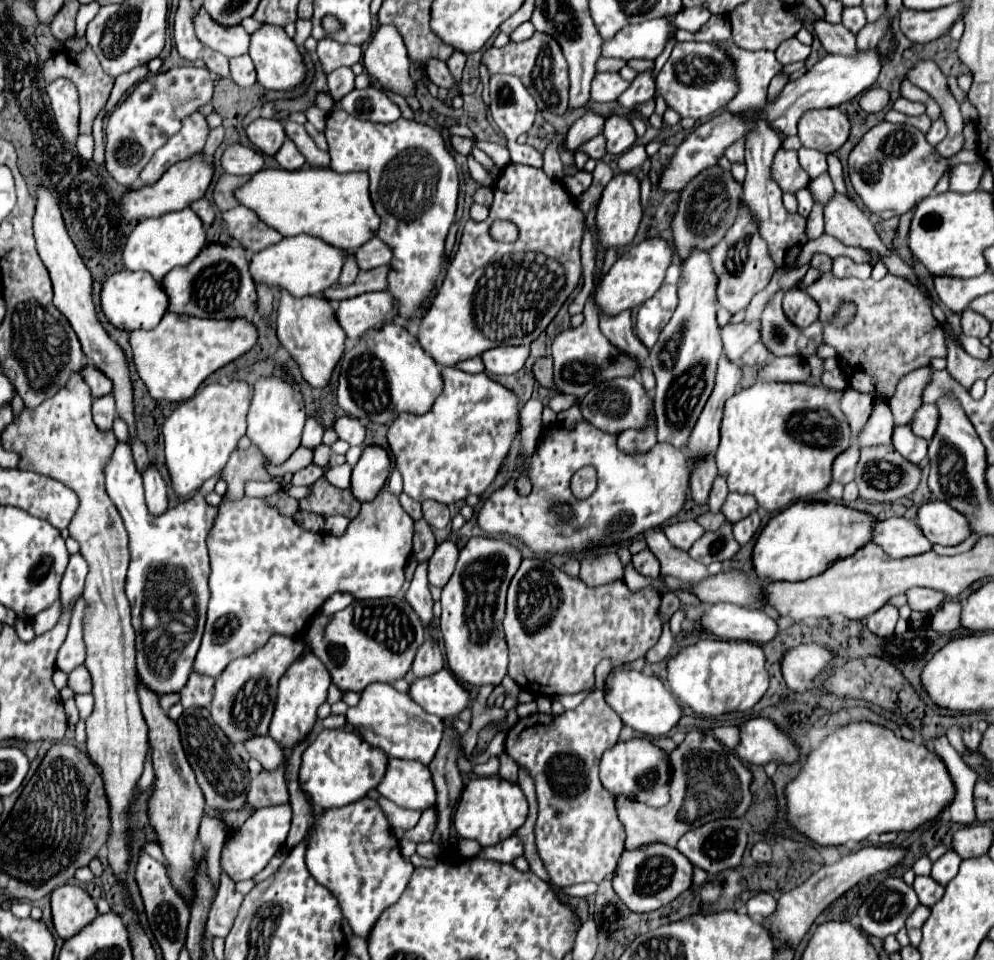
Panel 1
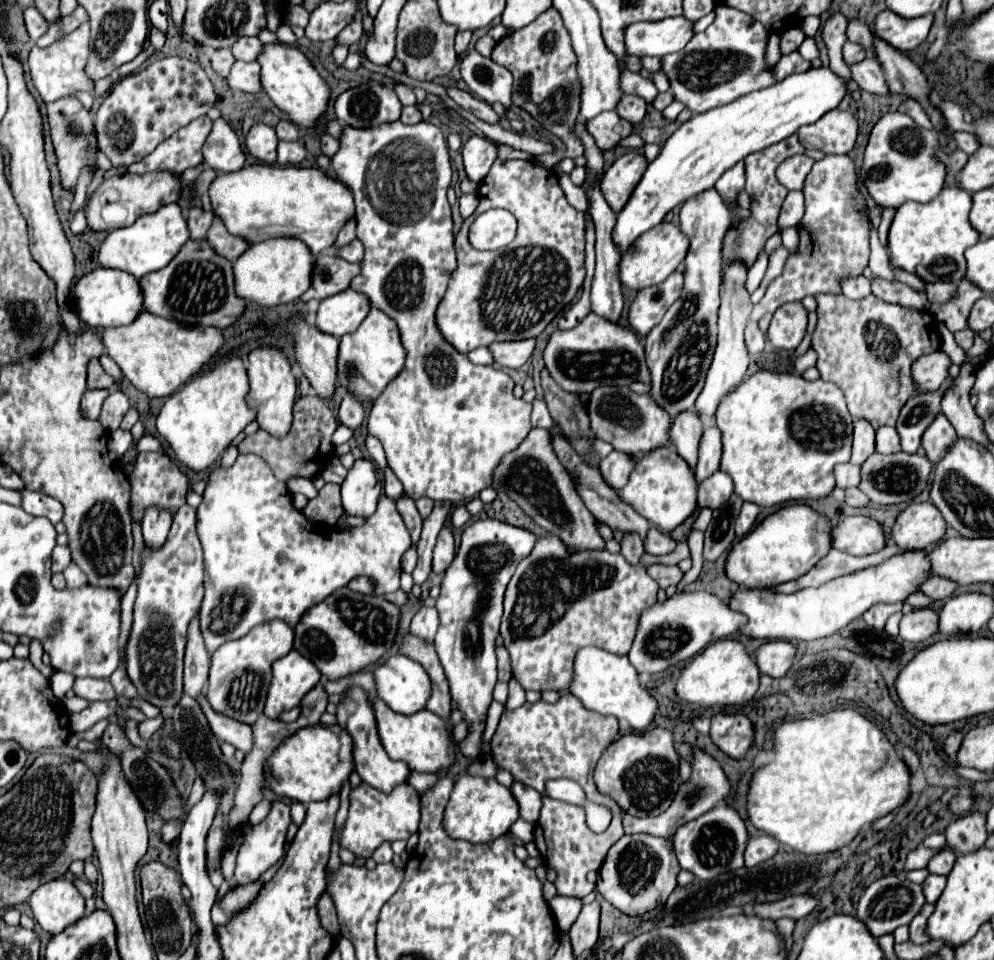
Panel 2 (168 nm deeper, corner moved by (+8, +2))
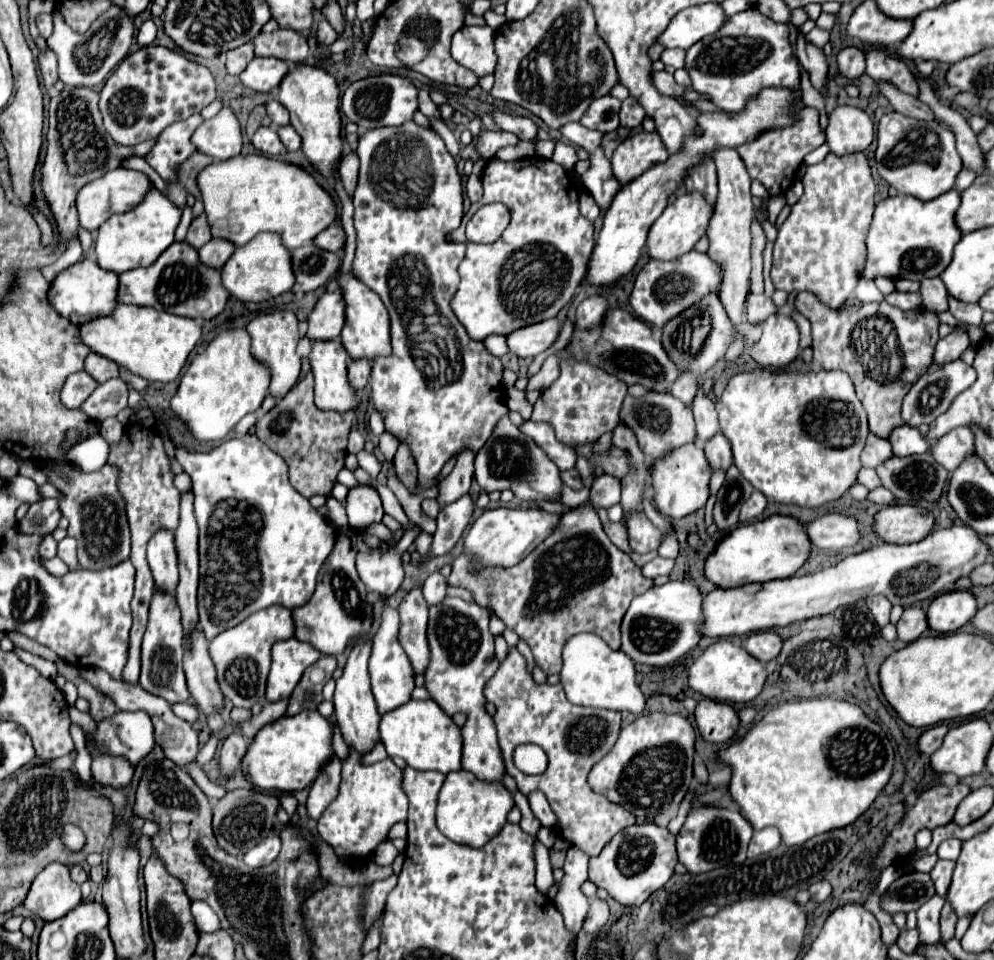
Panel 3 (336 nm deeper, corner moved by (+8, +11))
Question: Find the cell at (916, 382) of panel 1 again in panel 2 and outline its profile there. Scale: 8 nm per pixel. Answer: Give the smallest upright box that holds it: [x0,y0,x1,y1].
[913,351,951,391]

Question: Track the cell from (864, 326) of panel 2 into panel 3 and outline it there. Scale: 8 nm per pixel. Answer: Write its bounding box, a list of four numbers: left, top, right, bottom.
[795,292,939,438]

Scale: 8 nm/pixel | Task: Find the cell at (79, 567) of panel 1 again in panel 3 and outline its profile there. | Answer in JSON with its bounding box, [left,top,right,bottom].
[39,536,58,556]

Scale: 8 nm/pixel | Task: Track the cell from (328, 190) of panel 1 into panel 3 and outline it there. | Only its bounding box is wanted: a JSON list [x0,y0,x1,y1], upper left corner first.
[199,154,337,250]

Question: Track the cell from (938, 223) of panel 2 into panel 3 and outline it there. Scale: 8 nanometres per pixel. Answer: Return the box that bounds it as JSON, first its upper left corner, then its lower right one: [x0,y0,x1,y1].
[863,190,961,280]

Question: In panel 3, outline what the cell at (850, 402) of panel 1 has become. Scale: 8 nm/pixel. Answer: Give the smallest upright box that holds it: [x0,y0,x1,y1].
[861,434,893,468]

